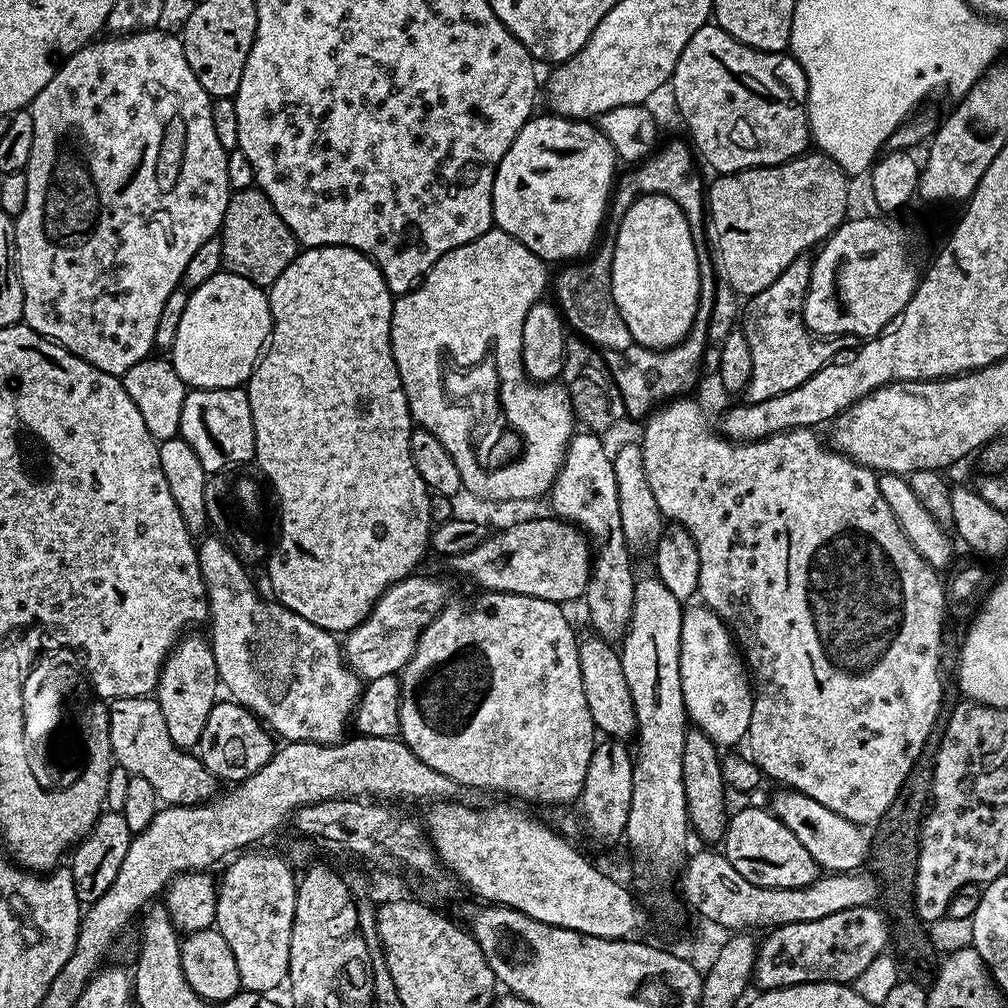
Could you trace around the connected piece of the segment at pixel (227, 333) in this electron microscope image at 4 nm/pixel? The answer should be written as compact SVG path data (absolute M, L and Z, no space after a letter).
M227 270L191 289L170 359L178 378L193 388L238 388L252 375L272 334L267 291Z

